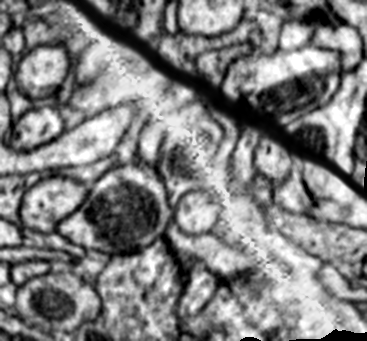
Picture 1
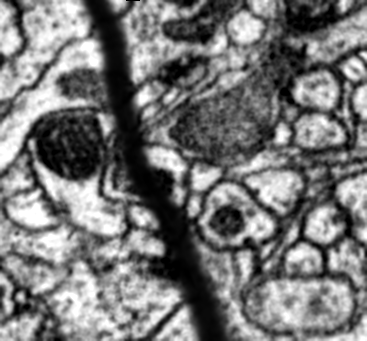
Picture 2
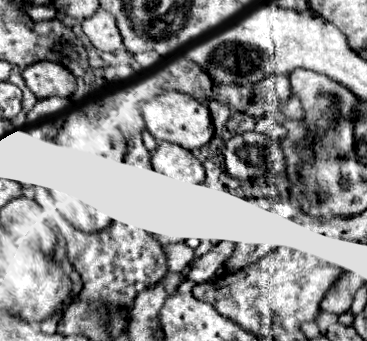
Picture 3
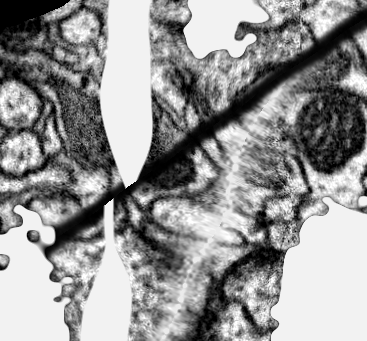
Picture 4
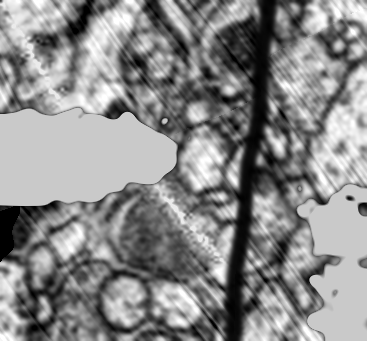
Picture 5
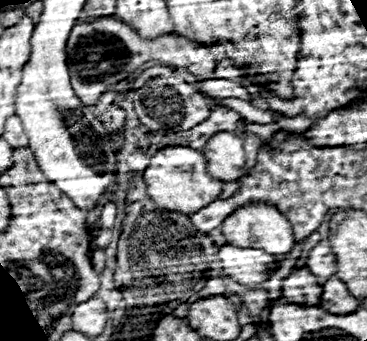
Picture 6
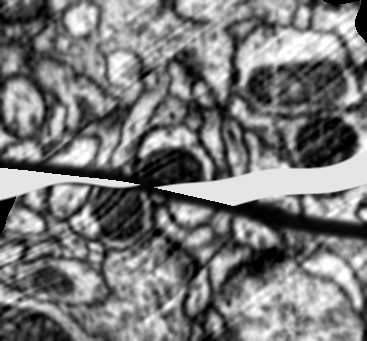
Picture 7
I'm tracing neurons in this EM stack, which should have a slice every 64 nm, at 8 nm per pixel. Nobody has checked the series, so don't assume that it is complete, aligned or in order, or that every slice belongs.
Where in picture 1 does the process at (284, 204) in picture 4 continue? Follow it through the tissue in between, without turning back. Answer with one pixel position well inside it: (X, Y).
(294, 198)

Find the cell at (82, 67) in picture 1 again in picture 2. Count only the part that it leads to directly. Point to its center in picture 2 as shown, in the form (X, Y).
(280, 137)

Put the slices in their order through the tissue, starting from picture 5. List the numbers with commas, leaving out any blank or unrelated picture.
5, 3, 6, 2, 4, 7, 1

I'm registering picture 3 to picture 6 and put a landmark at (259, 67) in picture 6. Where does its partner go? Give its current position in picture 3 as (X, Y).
(236, 284)

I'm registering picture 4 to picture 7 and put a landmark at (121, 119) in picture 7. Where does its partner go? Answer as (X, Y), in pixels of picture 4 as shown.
(97, 143)

